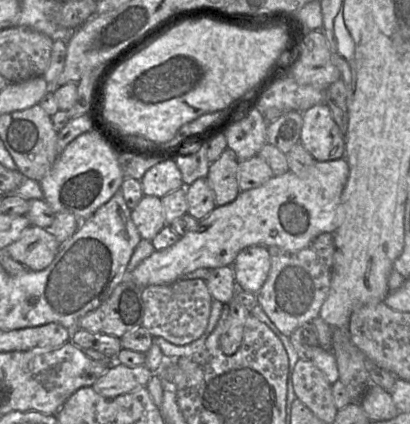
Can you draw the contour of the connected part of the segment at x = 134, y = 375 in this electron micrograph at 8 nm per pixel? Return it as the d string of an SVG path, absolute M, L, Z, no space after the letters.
M114 362L92 387L97 394L113 399L137 388L145 387L152 375L145 365L128 367Z

